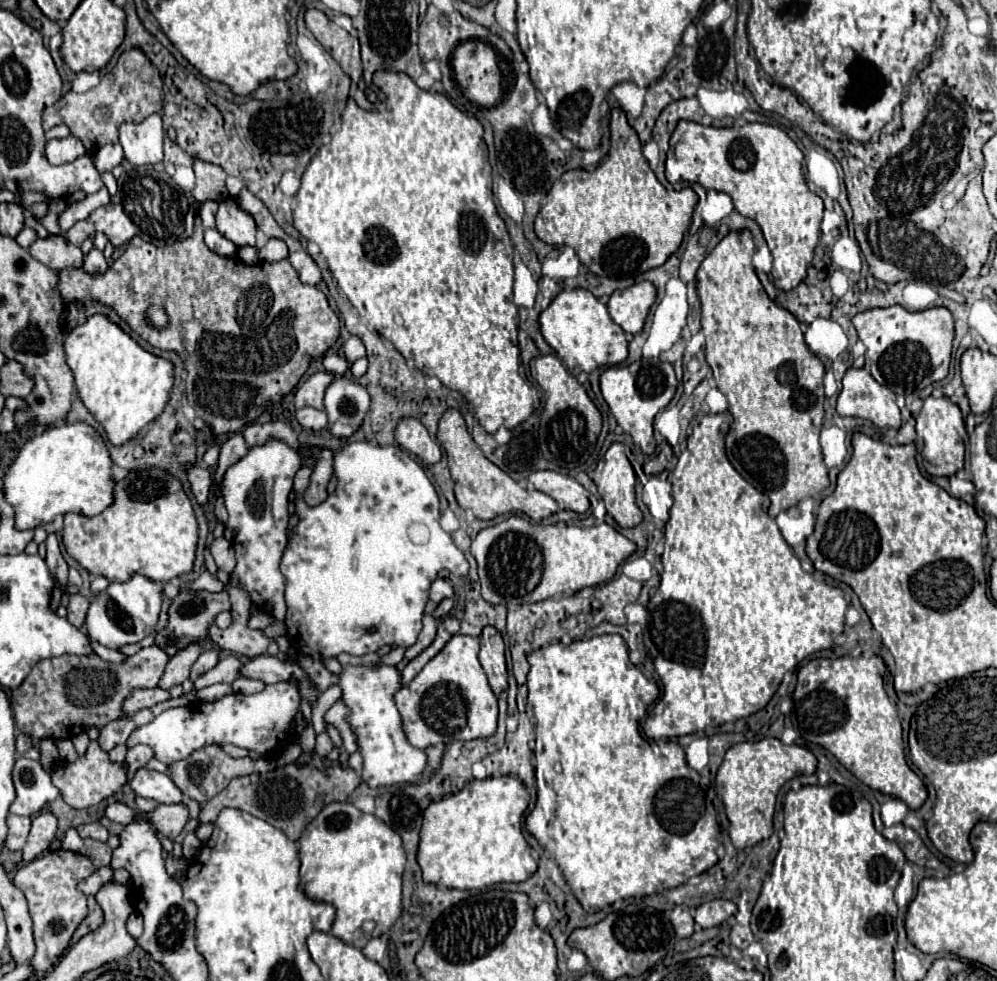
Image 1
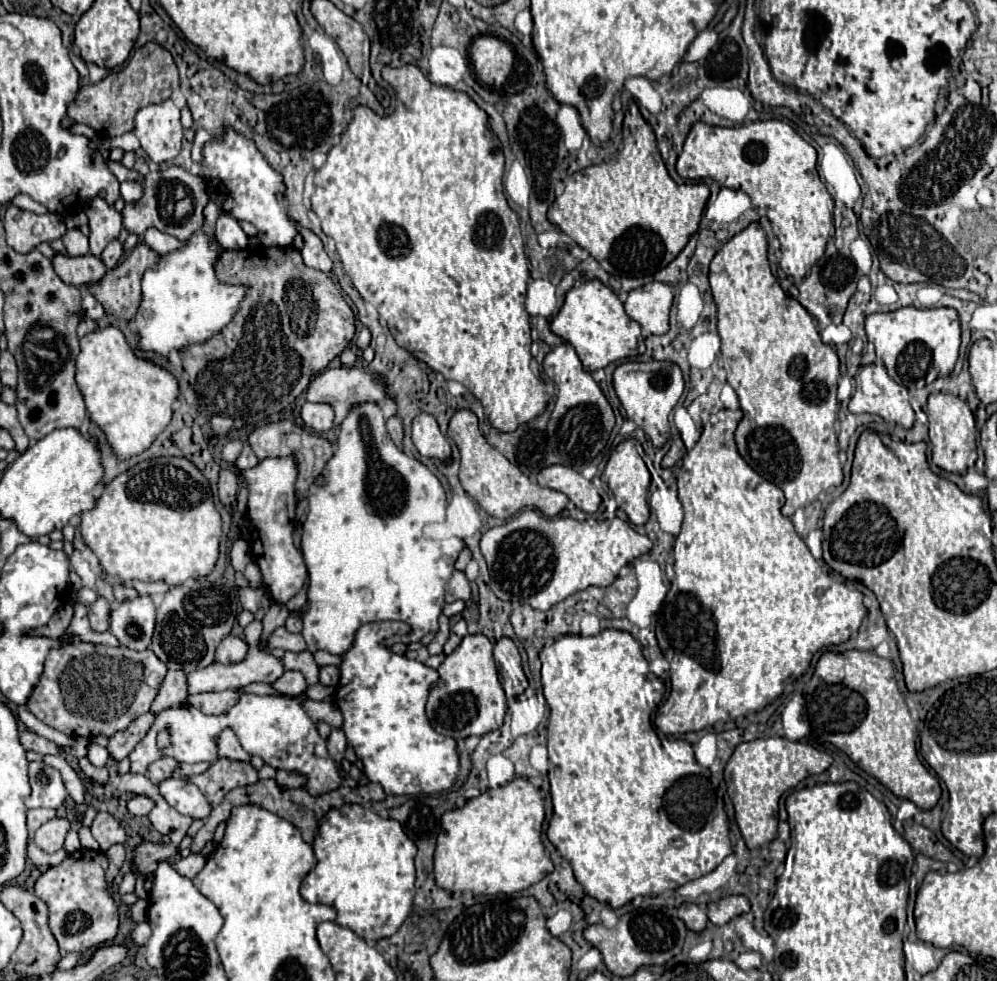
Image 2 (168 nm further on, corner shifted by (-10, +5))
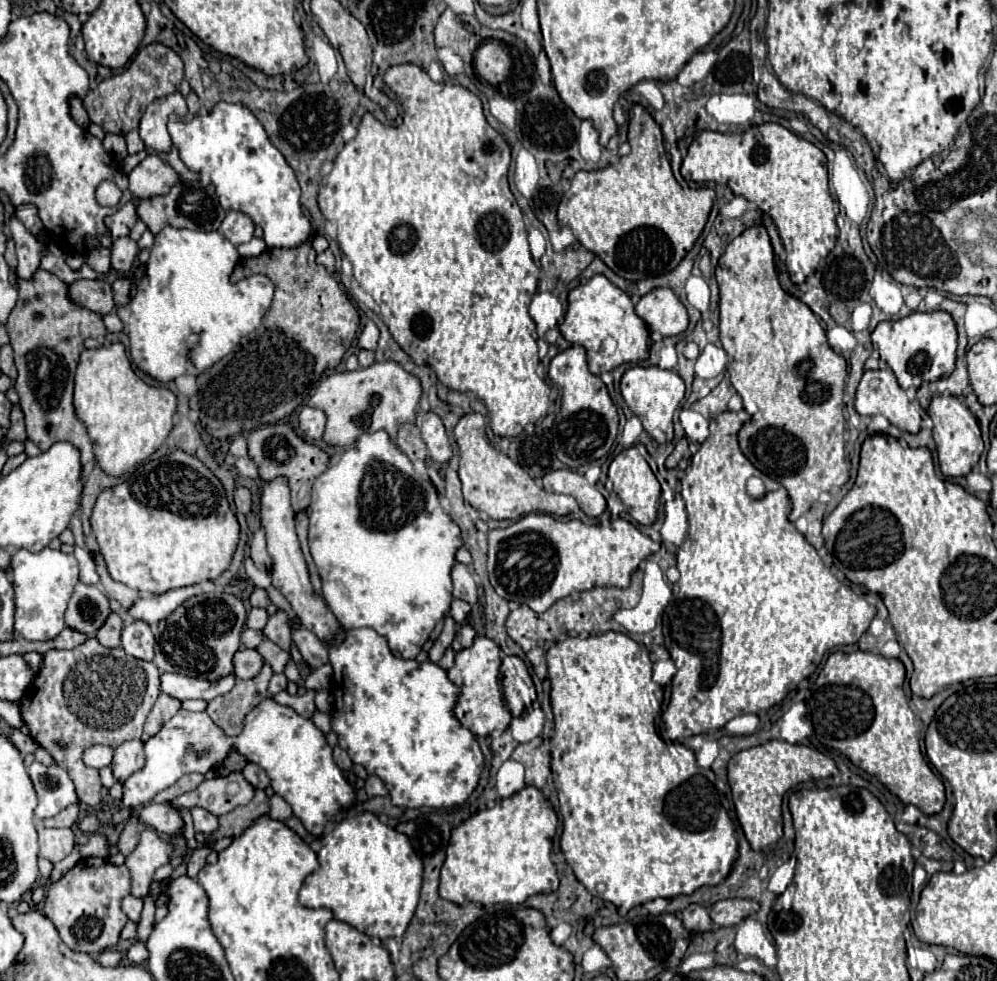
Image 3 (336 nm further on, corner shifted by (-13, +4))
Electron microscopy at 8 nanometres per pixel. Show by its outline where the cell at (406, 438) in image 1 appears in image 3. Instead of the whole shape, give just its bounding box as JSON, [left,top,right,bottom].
[421,413,453,463]

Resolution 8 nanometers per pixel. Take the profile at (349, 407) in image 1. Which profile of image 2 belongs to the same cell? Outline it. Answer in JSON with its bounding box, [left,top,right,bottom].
[302,404,464,654]

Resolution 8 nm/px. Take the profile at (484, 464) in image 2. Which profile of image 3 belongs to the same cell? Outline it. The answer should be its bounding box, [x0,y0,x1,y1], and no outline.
[453,413,577,519]

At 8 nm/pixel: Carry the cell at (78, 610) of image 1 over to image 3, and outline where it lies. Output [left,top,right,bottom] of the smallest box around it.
[95,611,123,647]

